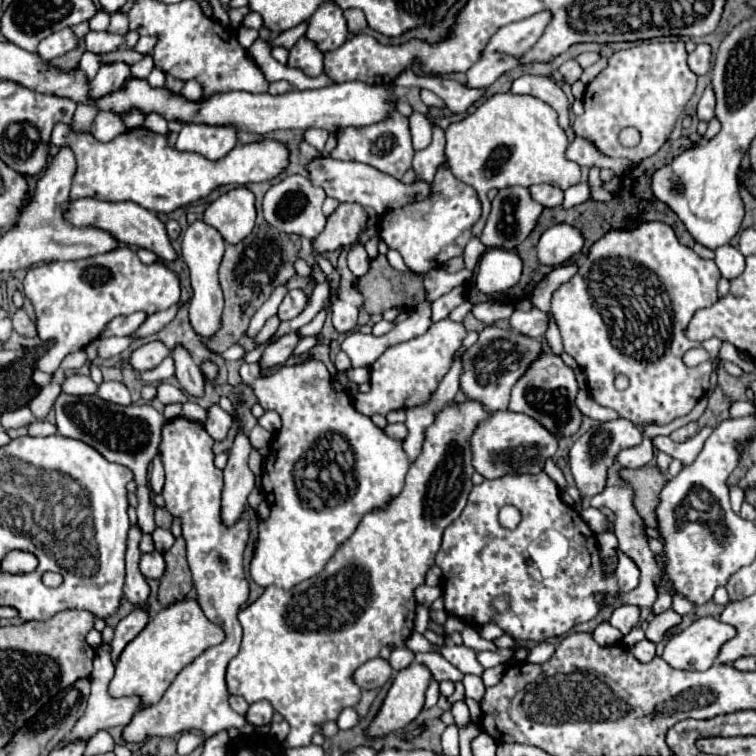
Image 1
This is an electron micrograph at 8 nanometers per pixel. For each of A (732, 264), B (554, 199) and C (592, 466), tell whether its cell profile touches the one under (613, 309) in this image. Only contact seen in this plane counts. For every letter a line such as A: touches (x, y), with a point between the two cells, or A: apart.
A: touches (717, 268)
B: apart
C: touches (629, 420)

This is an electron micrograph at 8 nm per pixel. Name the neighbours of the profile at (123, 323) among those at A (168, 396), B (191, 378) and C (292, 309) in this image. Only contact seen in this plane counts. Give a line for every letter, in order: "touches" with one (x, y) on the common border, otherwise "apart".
A: apart
B: apart
C: apart

